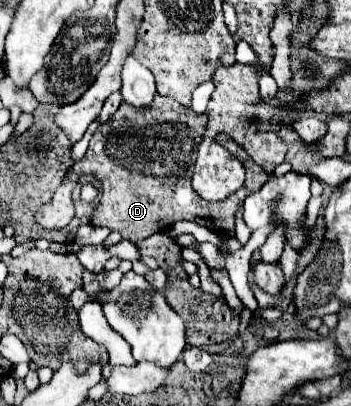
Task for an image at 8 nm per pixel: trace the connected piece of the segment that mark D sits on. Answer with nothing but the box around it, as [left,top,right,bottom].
[61,94,243,242]

